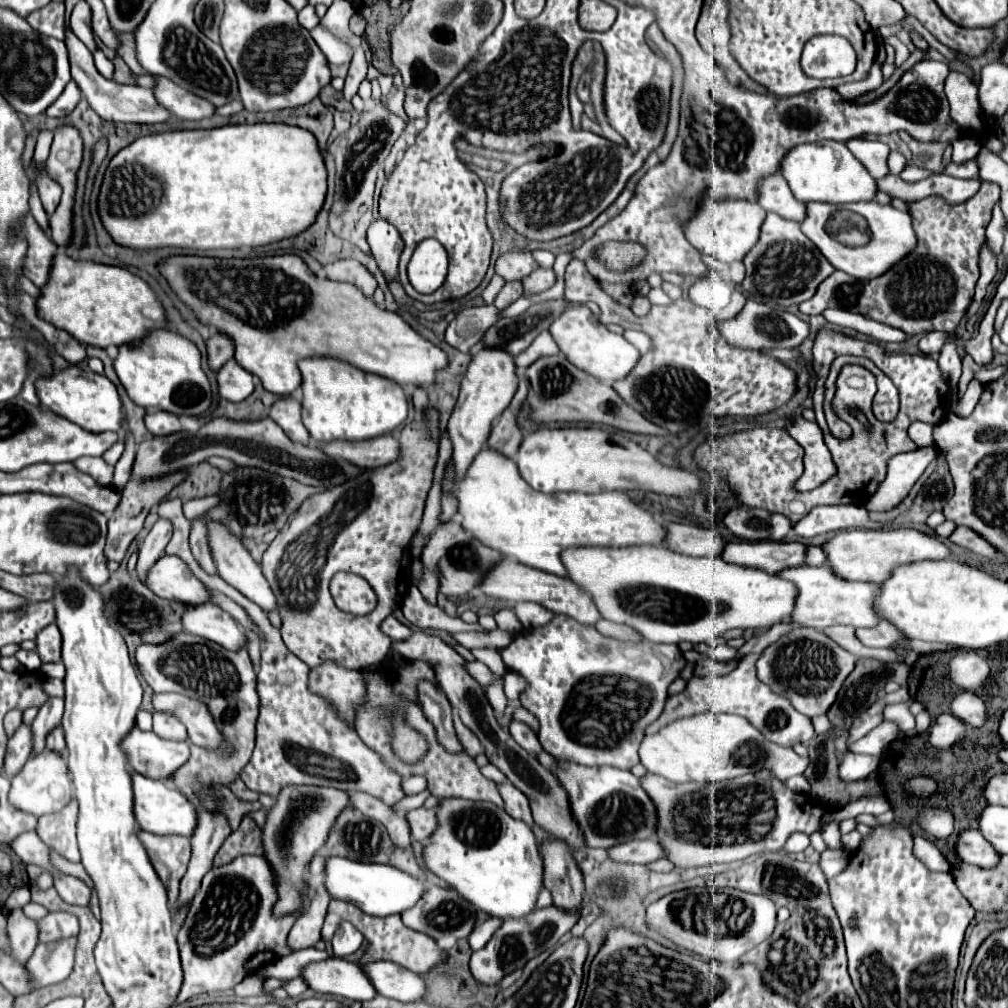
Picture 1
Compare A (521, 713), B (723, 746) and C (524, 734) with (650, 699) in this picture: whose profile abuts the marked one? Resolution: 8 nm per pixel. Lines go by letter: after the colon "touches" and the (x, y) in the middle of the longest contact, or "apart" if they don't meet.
A: touches (532, 714)
B: touches (638, 749)
C: touches (539, 741)

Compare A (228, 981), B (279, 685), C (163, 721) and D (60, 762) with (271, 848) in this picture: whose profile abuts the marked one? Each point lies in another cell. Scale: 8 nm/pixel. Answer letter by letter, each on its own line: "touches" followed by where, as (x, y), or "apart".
A: touches (274, 891)
B: touches (312, 784)
C: apart
D: apart

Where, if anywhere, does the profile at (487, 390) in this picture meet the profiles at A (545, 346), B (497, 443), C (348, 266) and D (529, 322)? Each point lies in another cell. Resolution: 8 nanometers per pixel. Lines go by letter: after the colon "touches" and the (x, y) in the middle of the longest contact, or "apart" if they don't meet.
A: touches (514, 363)
B: touches (505, 410)
C: apart
D: touches (497, 349)

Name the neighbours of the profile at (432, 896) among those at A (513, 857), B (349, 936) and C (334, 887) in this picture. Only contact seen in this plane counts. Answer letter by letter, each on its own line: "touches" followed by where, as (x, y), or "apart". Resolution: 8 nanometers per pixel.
A: touches (464, 898)
B: apart
C: touches (418, 901)

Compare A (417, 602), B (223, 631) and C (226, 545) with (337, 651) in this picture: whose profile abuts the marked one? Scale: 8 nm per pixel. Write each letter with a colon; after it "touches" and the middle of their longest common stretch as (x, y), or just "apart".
A: touches (405, 594)
B: apart
C: touches (270, 587)

